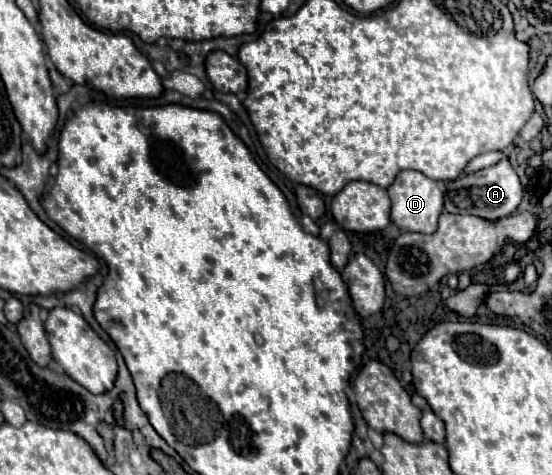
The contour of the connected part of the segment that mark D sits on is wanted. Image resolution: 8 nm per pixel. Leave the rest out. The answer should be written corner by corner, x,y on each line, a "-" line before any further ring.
401,171
395,181
387,187
391,199
391,221
401,231
417,231
417,233
435,233
437,219
443,211
443,191
437,181
425,177
419,171

